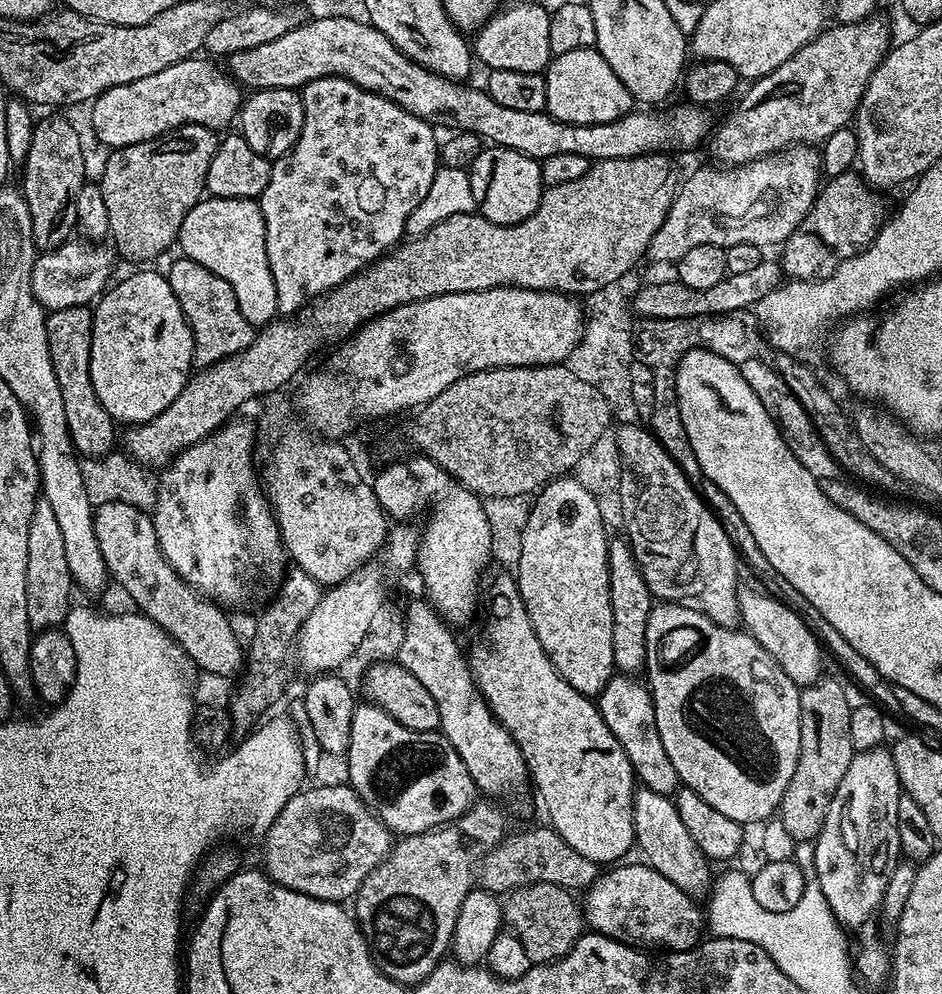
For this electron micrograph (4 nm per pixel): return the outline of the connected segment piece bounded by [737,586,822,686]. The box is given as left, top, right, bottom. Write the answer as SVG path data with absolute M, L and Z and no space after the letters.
M741 587L737 594L740 607L740 624L743 631L748 632L758 643L768 651L786 670L786 674L798 686L813 684L821 679L820 650L822 644L815 633L808 627L799 611L788 604L783 604L775 595L767 591L755 592L752 588Z

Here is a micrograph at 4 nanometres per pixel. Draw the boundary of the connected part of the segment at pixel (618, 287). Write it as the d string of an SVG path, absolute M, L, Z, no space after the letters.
M649 263L644 272L644 278L640 280L637 271L631 271L618 278L615 282L602 287L599 291L594 291L584 302L586 309L586 321L584 332L580 338L579 346L572 352L568 359L569 368L578 374L584 381L589 382L606 398L609 403L618 404L630 400L631 380L624 380L624 376L616 376L616 380L596 380L596 373L600 368L592 368L592 360L604 360L604 372L624 372L624 368L634 363L635 339L634 321L631 314L631 299L636 296L638 290L644 284L661 284L662 282L677 281L677 268L672 263Z

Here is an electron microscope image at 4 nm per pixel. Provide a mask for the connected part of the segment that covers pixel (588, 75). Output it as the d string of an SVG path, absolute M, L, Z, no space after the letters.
M595 48L570 50L570 54L553 56L544 76L546 109L554 118L571 124L606 124L633 111L630 90L622 86L618 74L610 70L610 62Z

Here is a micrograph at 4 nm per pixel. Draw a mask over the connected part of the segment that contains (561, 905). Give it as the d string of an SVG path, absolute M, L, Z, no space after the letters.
M528 884L525 888L517 888L503 901L504 924L526 946L526 958L534 964L551 964L553 960L562 959L578 942L578 938L586 931L586 917L582 911L581 901L575 900L569 889L558 884Z

